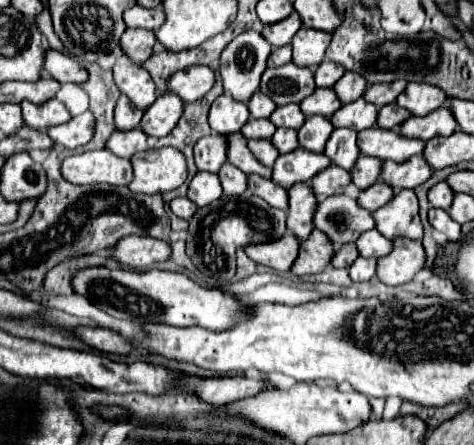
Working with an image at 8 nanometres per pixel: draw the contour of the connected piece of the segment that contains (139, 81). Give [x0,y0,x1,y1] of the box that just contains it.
[113,55,157,109]

